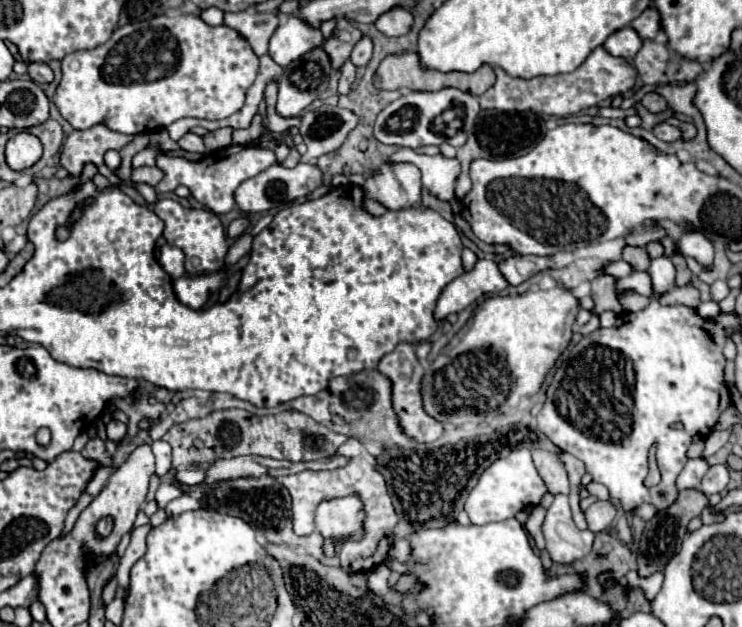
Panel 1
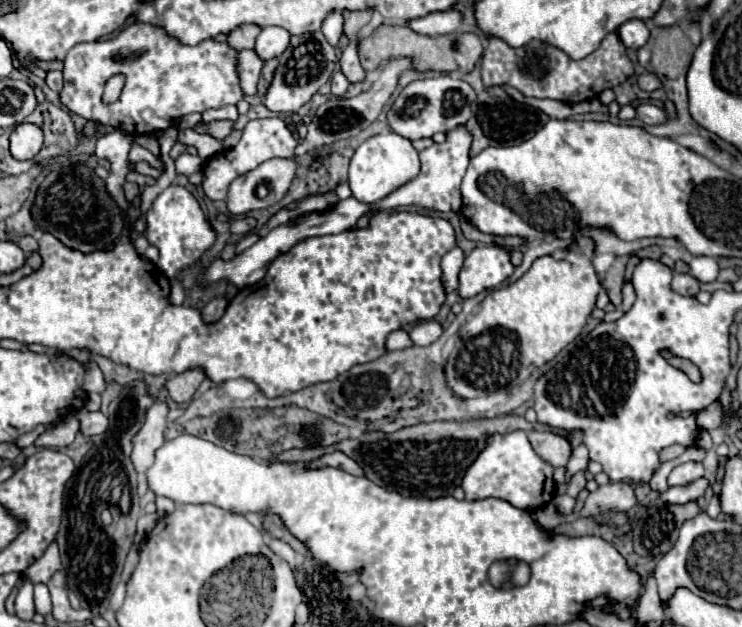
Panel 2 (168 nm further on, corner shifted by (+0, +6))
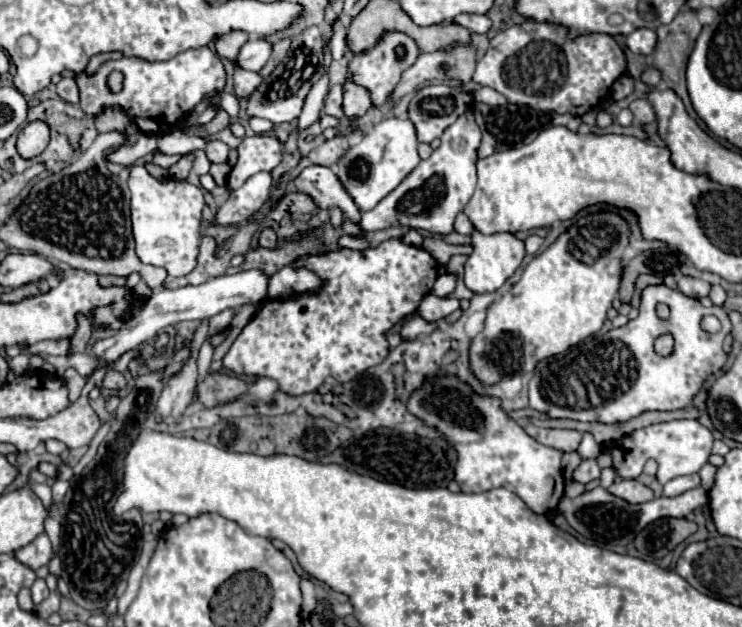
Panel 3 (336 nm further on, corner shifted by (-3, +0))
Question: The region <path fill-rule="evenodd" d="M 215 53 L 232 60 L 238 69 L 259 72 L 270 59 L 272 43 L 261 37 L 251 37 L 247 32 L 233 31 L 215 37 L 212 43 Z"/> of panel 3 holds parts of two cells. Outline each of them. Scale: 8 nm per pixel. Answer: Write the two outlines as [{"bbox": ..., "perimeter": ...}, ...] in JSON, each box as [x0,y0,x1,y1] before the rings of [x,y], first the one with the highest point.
[{"bbox":[212,32,250,61],"perimeter":[[[229,32],[229,34],[215,37],[212,48],[215,49],[215,53],[218,54],[220,59],[225,58],[234,61],[240,48],[242,48],[243,44],[246,43],[250,37],[247,32]]]},{"bbox":[233,37,271,72],"perimeter":[[[250,37],[240,48],[233,63],[238,66],[238,69],[259,72],[268,63],[271,53],[271,42],[261,37]]]}]

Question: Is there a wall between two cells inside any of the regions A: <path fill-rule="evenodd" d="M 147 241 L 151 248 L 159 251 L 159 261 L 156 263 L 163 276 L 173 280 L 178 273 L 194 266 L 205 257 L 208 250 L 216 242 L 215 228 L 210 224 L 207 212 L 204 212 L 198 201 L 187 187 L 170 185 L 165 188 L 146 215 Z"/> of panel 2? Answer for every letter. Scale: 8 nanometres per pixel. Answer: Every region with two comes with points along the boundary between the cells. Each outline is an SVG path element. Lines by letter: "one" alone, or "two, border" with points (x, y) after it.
A: one

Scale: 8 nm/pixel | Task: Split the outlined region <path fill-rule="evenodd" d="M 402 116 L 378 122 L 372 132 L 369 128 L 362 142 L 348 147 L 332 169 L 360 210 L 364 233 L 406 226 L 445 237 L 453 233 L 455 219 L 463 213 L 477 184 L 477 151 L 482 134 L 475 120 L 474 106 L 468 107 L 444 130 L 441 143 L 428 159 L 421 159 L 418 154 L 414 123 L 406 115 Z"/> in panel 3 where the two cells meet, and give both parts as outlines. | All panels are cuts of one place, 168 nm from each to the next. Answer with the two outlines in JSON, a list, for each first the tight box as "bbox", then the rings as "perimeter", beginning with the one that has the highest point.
[{"bbox":[361,106,482,237],"perimeter":[[[474,106],[461,114],[440,136],[441,143],[428,159],[421,162],[402,182],[384,196],[372,210],[361,213],[364,233],[380,231],[390,226],[406,226],[425,230],[429,235],[445,237],[454,231],[455,219],[463,213],[477,184],[477,151],[482,134],[475,120]]]},{"bbox":[332,115,421,213],"perimeter":[[[406,115],[402,116],[403,118],[388,118],[378,122],[372,128],[372,132],[369,128],[362,142],[348,147],[338,162],[332,166],[335,177],[352,197],[360,213],[366,213],[375,208],[378,202],[390,194],[391,190],[394,190],[421,162],[414,123]]]}]

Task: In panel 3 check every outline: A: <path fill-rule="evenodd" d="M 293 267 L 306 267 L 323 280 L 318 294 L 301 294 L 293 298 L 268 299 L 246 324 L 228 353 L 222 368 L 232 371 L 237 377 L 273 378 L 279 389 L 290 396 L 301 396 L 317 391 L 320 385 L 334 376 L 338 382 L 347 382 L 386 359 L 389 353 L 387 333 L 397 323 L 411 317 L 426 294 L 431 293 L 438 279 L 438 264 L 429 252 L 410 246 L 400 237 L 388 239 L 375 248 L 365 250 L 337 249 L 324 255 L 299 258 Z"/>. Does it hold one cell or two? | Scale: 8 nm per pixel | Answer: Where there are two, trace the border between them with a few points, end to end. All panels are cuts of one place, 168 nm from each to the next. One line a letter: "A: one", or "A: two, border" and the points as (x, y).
A: one

